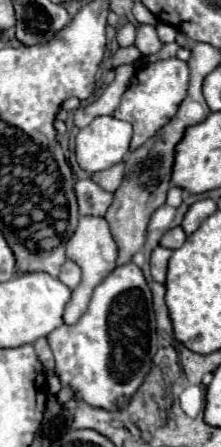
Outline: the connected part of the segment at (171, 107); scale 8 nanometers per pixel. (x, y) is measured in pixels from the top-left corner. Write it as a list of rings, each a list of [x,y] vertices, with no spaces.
[[[179,58],[143,62],[137,66],[135,76],[131,78],[131,84],[121,96],[121,104],[115,110],[115,118],[127,120],[133,126],[131,150],[147,142],[159,128],[163,128],[175,116],[179,104],[187,94],[187,86],[189,86],[189,68],[187,68],[187,62]]]

